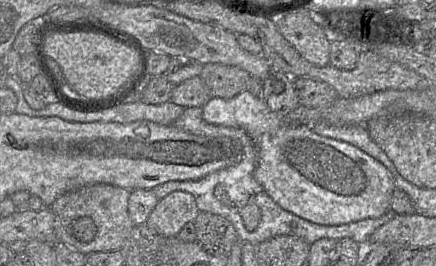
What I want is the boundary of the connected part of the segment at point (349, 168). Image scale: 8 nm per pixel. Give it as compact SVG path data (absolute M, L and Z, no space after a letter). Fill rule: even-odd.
M245 90L230 99L210 97L202 106L202 116L209 124L240 128L247 133L252 139L257 151L257 164L254 171L254 177L263 187L265 192L284 210L310 222L329 226L347 224L367 218L379 218L390 211L391 198L396 186L391 173L382 163L350 143L327 138L315 133L312 129L311 123L292 123L291 118L285 118L286 115L279 115L271 111L260 95L254 95L252 92Z

